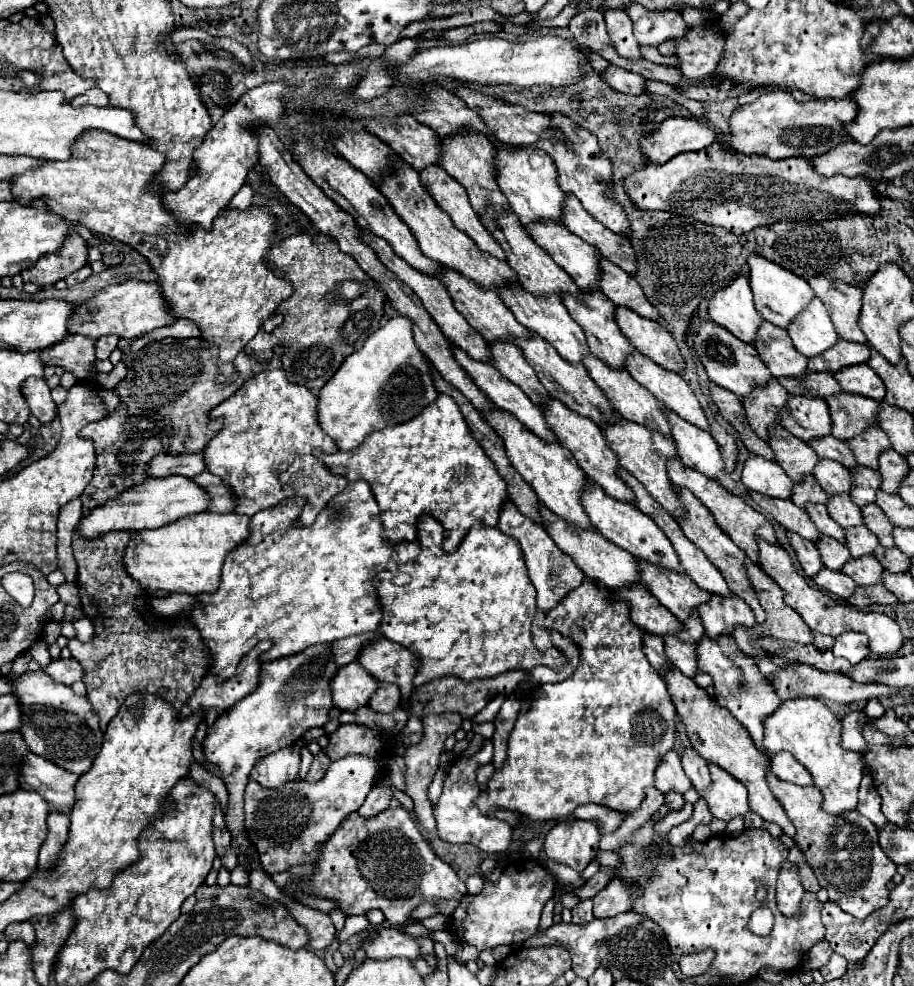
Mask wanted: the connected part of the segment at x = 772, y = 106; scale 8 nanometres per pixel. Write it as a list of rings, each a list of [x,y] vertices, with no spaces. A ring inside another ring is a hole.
[[[787,90],[763,92],[755,102],[737,108],[729,118],[731,148],[743,154],[763,154],[771,160],[797,156],[813,158],[835,148],[841,142],[841,136],[845,134],[845,124],[855,120],[855,116],[857,104],[851,98],[811,100],[799,104]]]

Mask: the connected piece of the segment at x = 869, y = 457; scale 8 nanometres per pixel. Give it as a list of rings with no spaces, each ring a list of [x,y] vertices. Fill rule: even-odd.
[[[877,426],[867,428],[867,432],[863,432],[863,436],[855,436],[855,440],[847,440],[847,446],[851,448],[855,460],[869,468],[877,468],[879,454],[891,448],[887,434]]]

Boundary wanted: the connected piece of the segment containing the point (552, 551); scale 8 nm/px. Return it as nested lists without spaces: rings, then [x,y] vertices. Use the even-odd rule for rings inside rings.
[[[505,500],[503,512],[499,514],[499,528],[503,534],[515,538],[523,550],[525,564],[529,568],[529,578],[537,590],[537,606],[547,613],[569,593],[582,584],[585,579],[583,572],[577,568],[577,564],[557,548],[557,544],[549,538],[545,528],[541,524],[535,524],[531,518],[517,512],[517,508],[511,504],[511,500]]]

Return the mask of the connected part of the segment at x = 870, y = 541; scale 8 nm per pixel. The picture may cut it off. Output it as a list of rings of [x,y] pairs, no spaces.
[[[847,528],[845,530],[845,546],[849,548],[853,558],[873,554],[877,544],[879,540],[867,528]]]

